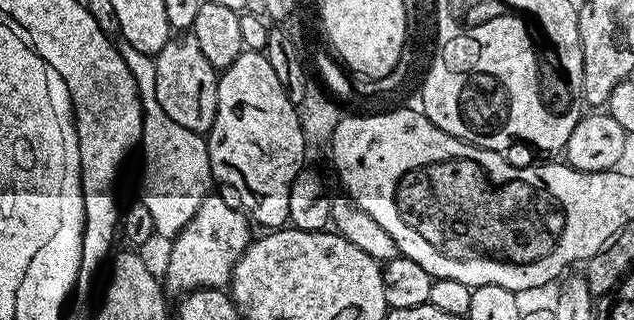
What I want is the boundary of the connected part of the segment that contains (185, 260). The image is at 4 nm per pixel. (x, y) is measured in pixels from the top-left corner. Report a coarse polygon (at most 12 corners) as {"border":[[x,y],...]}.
{"border":[[220,193],[172,239],[164,289],[228,287],[250,219]]}

